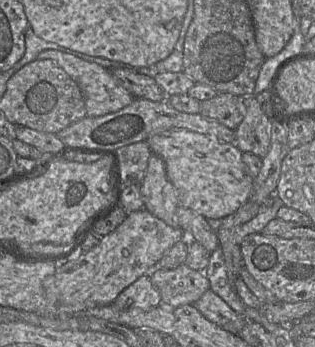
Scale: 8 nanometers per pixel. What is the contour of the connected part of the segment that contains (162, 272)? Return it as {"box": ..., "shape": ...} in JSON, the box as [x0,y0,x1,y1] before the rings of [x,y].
{"box":[151,263,210,307],"shape":[[[186,263],[175,269],[159,269],[151,276],[151,282],[160,292],[163,304],[179,307],[194,305],[210,289],[204,271],[190,268]]]}

